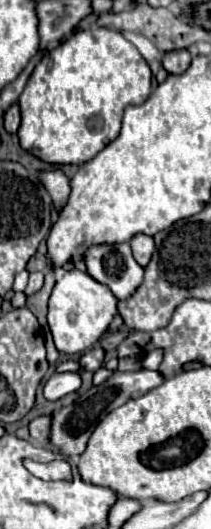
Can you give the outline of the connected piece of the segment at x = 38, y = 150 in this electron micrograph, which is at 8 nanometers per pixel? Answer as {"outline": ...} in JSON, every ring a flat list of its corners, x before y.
{"outline":[[92,26,72,34,62,44,50,48,30,74,24,92,20,94,22,124,18,128,20,146,36,158,50,164,82,164,92,160,104,150,118,134,124,108,128,104,142,104,152,92,152,72,136,46,124,38,122,32,114,32,102,26]]}

